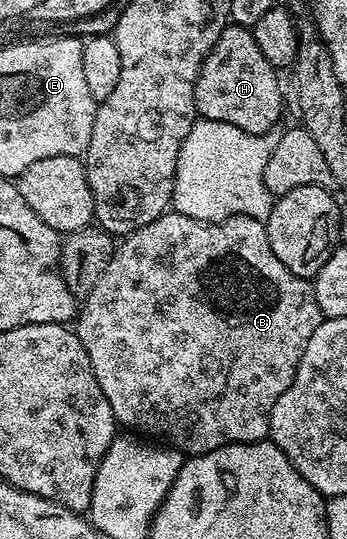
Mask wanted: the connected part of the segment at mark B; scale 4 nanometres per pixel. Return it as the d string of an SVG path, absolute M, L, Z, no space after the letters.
M169 211L154 219L154 223L146 223L146 227L127 234L121 241L124 242L121 245L119 242L113 248L110 263L106 263L106 271L102 271L98 283L94 283L94 291L90 291L74 321L74 331L82 347L86 347L86 355L98 379L98 387L102 387L102 395L106 395L117 422L123 428L124 425L128 428L125 430L135 431L137 434L149 433L152 436L149 438L152 439L165 437L169 441L165 442L173 450L184 455L209 453L223 445L237 445L243 441L265 440L269 436L268 424L274 411L274 403L278 403L278 399L282 399L282 391L292 385L292 374L302 359L302 351L306 343L310 343L310 335L318 331L322 320L312 281L307 277L294 275L294 271L290 271L290 267L286 267L286 263L282 263L282 259L274 255L267 224L253 217L199 221L190 219L190 215Z

